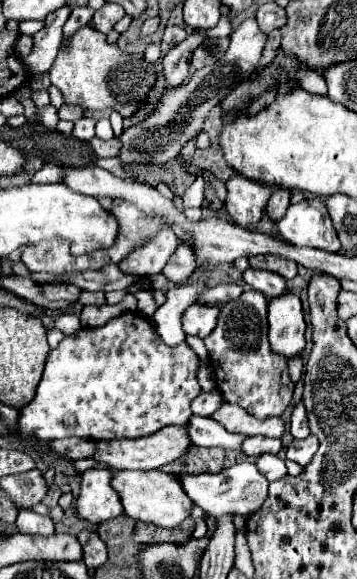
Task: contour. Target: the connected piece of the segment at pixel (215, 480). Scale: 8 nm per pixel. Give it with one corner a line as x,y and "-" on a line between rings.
239,462
217,474
199,474
199,476
181,474
179,480
185,492
189,494
189,498
197,506
201,506
207,516
213,518
221,518
225,514
241,514
249,518
253,512
257,512
257,508
261,508
261,504
267,498
267,480
251,462

